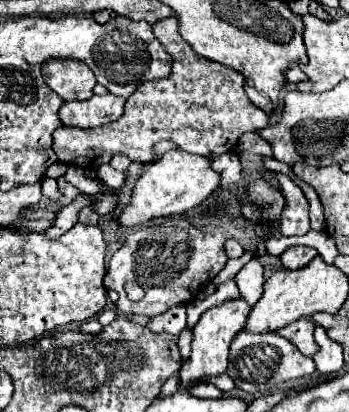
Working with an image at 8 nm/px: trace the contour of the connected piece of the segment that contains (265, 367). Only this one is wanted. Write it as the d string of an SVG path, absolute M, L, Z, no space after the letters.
M241 331L237 335L237 339L231 343L227 375L243 391L263 393L277 383L283 383L283 381L289 381L289 379L299 379L299 377L309 377L313 373L315 373L313 359L301 355L293 343L279 337L277 333L255 335L255 333Z

